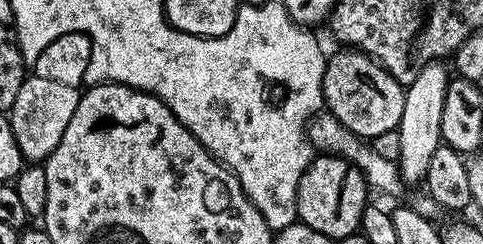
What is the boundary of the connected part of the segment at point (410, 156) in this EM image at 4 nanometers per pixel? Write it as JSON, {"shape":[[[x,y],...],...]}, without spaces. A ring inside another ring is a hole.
{"shape":[[[437,60],[424,66],[418,76],[405,89],[405,108],[398,127],[400,132],[400,175],[405,183],[423,183],[426,168],[434,152],[442,144],[442,103],[446,100],[446,88],[450,81],[450,70],[443,61]]]}

